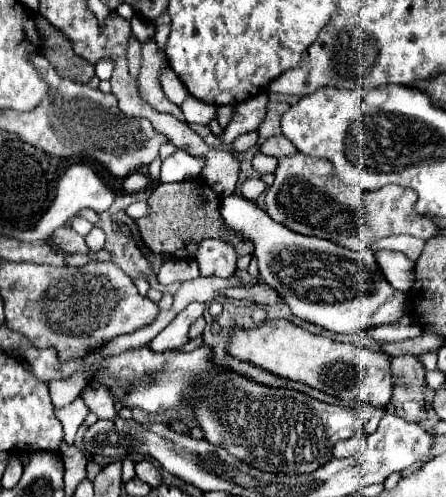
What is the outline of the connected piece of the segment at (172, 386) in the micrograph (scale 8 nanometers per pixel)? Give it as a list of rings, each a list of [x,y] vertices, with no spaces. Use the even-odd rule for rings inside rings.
[[[149,347],[133,349],[107,359],[95,379],[105,383],[105,377],[109,377],[113,395],[125,397],[123,407],[129,409],[139,407],[147,413],[159,413],[191,401],[207,441],[225,447],[231,455],[267,473],[313,473],[331,459],[331,449],[337,441],[363,433],[363,425],[355,421],[351,409],[325,405],[297,391],[271,389],[213,367],[207,347],[189,353],[153,353]]]

